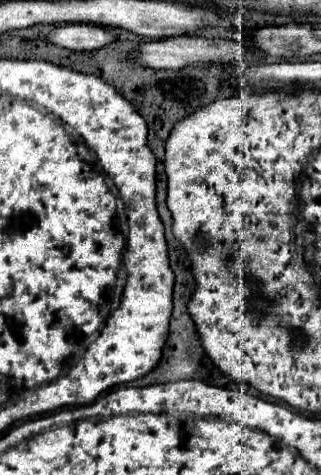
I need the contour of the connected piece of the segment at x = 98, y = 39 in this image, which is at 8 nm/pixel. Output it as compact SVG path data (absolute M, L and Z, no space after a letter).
M65 24L51 30L45 38L47 42L67 50L97 50L109 44L115 36L93 24Z

